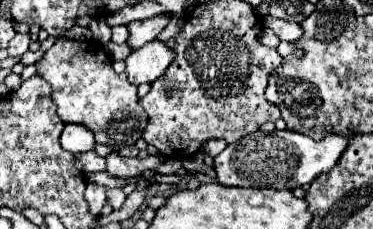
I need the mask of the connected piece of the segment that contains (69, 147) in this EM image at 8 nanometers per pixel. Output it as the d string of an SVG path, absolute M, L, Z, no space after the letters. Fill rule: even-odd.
M66 125L62 135L60 135L60 143L66 151L70 151L74 155L94 149L92 131L88 127L82 127L82 125Z

